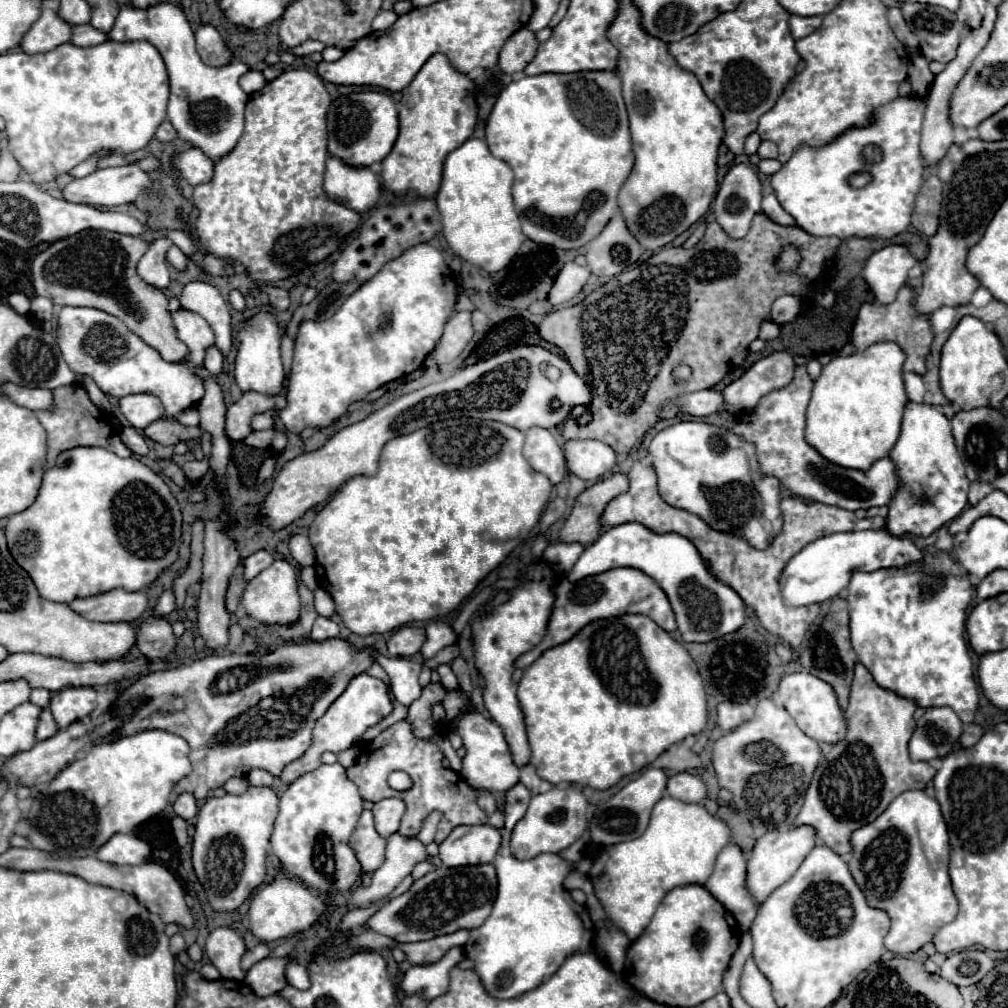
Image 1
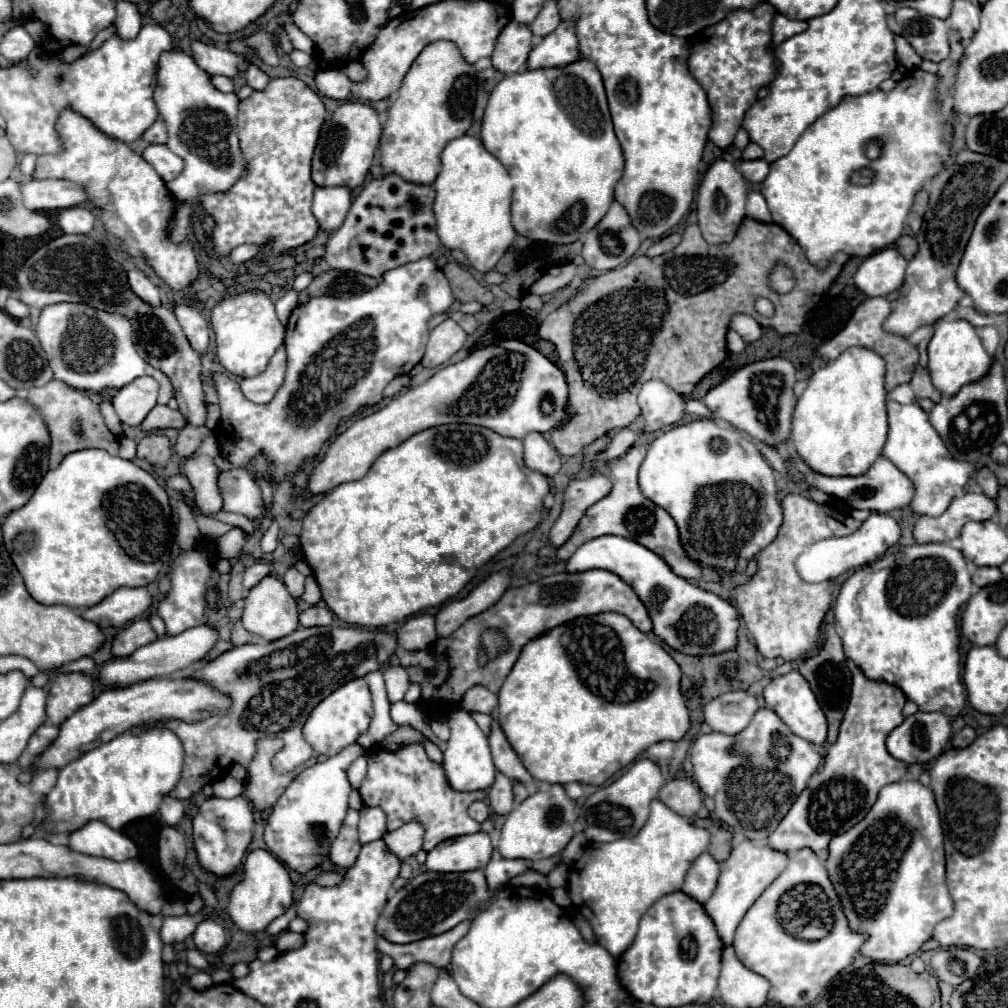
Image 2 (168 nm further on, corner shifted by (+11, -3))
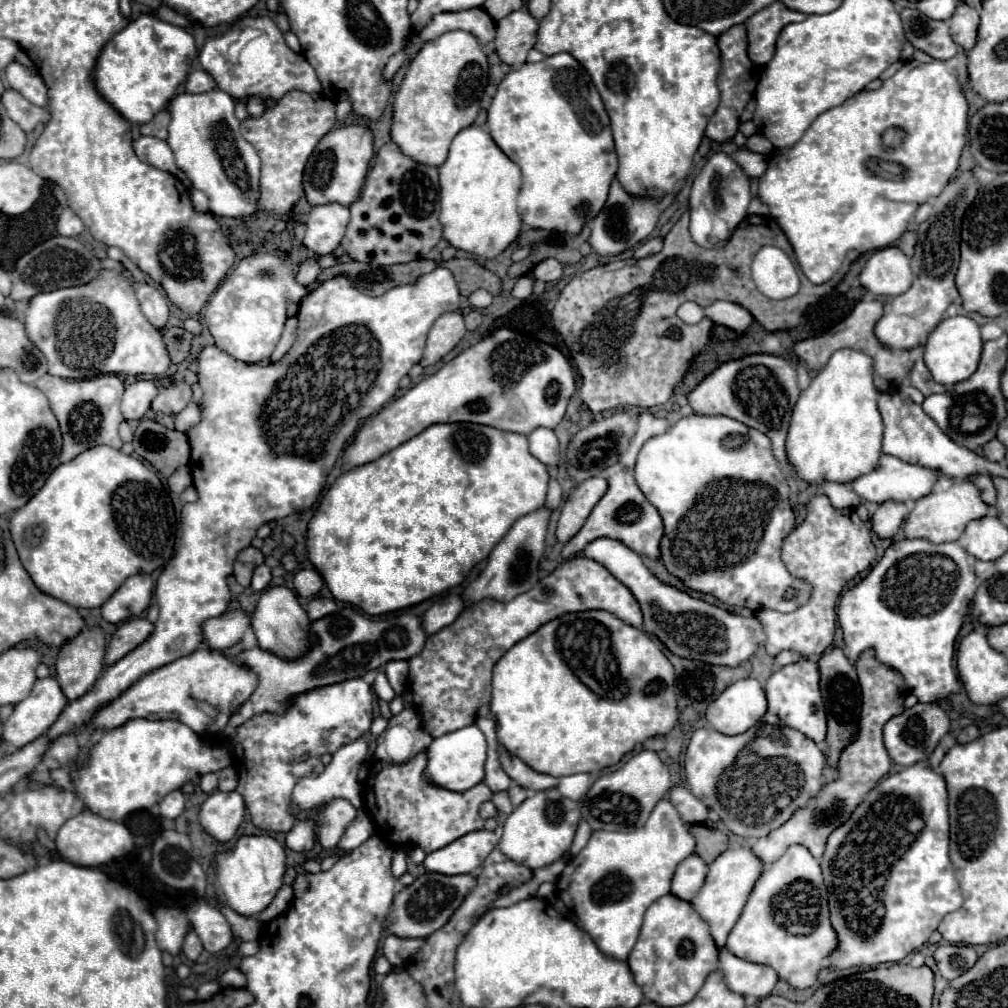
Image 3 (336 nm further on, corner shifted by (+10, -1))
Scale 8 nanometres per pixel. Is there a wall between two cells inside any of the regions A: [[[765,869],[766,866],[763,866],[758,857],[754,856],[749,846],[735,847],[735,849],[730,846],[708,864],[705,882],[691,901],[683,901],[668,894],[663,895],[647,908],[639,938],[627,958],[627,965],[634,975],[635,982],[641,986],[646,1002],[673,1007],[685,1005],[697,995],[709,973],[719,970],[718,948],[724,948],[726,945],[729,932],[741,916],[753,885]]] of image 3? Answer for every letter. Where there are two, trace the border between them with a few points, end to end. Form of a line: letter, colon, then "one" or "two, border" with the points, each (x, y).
A: two, border (688, 901), (692, 909), (707, 925), (712, 940), (718, 947)

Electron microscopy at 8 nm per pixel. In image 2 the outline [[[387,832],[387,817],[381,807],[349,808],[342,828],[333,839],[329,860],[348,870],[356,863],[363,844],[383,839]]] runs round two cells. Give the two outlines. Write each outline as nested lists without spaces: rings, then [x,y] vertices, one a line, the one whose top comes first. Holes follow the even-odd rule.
[[[381,807],[359,809],[358,834],[360,842],[370,843],[383,839],[387,832],[387,817]]]
[[[349,808],[342,822],[342,828],[330,847],[329,860],[345,870],[355,865],[363,846],[358,834],[358,823],[359,810]]]

